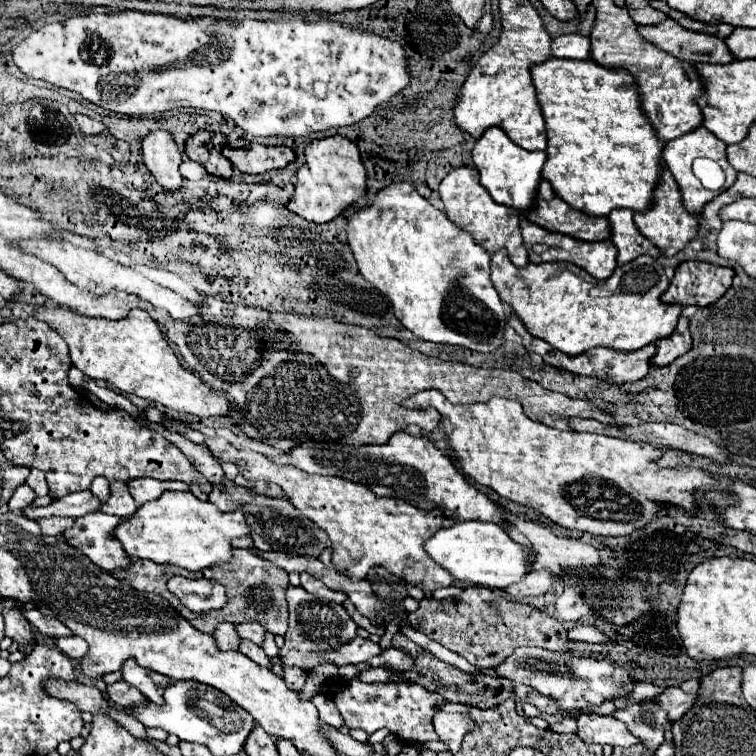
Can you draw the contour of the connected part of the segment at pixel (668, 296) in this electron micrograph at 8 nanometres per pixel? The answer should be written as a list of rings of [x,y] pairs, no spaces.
[[[684,261],[676,267],[676,275],[668,291],[662,295],[664,303],[680,305],[712,305],[732,285],[734,269],[704,261]]]

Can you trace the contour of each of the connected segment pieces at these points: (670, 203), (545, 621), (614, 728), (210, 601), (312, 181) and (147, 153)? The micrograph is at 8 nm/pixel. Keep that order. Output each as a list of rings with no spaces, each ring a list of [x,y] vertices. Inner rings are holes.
[[[664,169],[662,173],[662,179],[654,191],[654,199],[656,199],[654,207],[650,207],[646,213],[634,213],[634,223],[638,231],[660,249],[662,255],[674,257],[698,235],[698,221],[684,209],[678,185],[668,169]]]
[[[472,585],[466,587],[462,595],[442,601],[424,597],[418,611],[410,613],[408,619],[414,629],[426,633],[430,639],[438,641],[446,649],[466,657],[480,669],[496,667],[498,663],[502,663],[502,659],[506,659],[506,655],[510,655],[510,651],[522,645],[544,647],[558,653],[572,653],[568,649],[570,639],[566,635],[566,627],[558,619],[532,605],[508,601],[488,587]]]
[[[586,713],[576,717],[578,723],[578,735],[586,743],[598,743],[598,745],[620,745],[630,747],[638,743],[638,737],[634,737],[622,721],[618,721],[612,715],[598,715],[598,713]]]
[[[176,575],[168,581],[168,591],[174,593],[182,605],[194,613],[208,613],[226,605],[226,591],[218,581],[186,579]]]
[[[332,135],[324,139],[314,139],[304,149],[306,163],[296,171],[294,195],[288,201],[288,209],[308,221],[326,223],[338,217],[348,205],[356,203],[366,193],[366,171],[354,141]]]
[[[152,131],[142,139],[142,161],[156,177],[164,189],[178,189],[182,185],[182,175],[178,171],[180,151],[168,131]]]

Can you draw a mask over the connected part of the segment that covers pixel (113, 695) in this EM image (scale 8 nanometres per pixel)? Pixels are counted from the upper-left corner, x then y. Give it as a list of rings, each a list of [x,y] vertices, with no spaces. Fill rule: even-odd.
[[[118,681],[114,685],[108,685],[106,687],[106,693],[108,693],[108,699],[124,709],[128,707],[138,707],[138,705],[146,705],[148,699],[136,689],[136,687],[128,687],[128,683],[124,681]]]

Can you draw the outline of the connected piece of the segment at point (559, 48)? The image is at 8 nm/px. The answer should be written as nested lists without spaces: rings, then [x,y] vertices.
[[[560,35],[552,39],[552,55],[560,59],[590,59],[590,39],[584,35]]]

